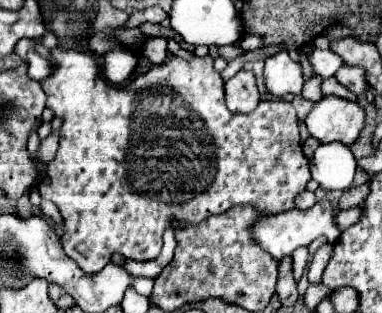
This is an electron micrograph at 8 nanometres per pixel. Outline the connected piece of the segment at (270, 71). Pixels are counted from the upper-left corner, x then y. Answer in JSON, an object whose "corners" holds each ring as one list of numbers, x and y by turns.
{"corners":[[279,52,265,60,265,84,271,94,301,94,303,82,305,78,301,74,301,66,293,62,289,54]]}

